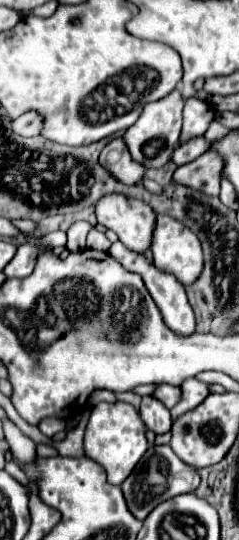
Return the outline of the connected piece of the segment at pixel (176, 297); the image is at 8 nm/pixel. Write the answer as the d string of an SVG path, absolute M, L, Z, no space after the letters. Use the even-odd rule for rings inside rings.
M116 241L112 247L110 247L110 255L122 263L128 271L134 271L138 273L142 279L144 279L144 285L146 289L150 291L152 299L156 301L158 309L162 311L162 317L166 321L166 325L178 333L178 335L192 335L194 333L194 327L196 327L196 319L194 319L194 311L190 309L190 303L186 301L186 293L184 293L184 287L178 283L178 279L172 275L172 273L166 273L162 269L158 269L156 265L152 265L144 253L136 253L136 251L130 251L128 247L124 247L120 241Z

